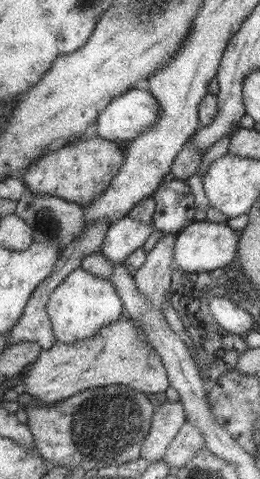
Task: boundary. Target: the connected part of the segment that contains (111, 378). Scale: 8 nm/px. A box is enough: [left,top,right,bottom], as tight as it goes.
[23,316,171,404]

